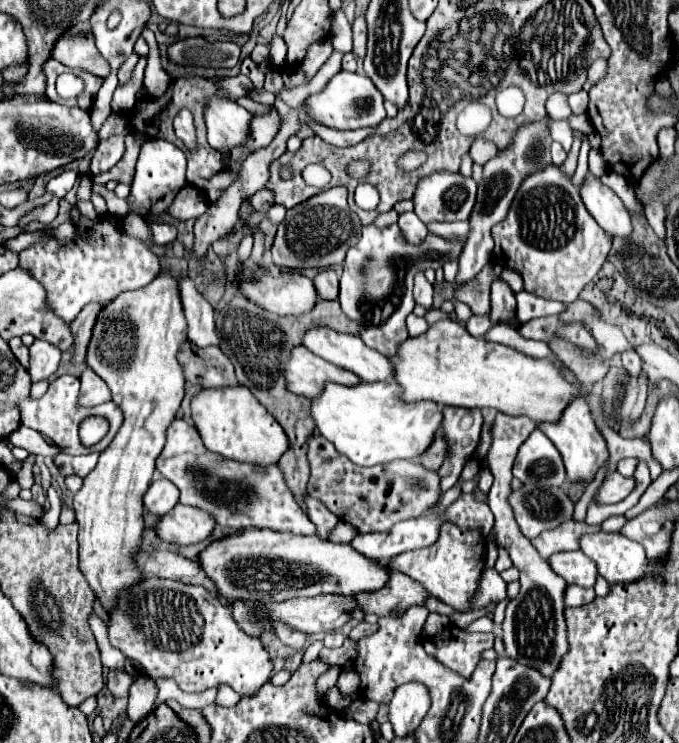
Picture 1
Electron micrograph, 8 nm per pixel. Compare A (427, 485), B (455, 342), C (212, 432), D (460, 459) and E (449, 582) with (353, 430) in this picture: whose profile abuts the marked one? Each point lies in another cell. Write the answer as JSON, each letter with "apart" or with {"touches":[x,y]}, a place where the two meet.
{"A":{"touches":[351,460]},"B":{"touches":[413,401]},"C":"apart","D":{"touches":[442,416]},"E":"apart"}

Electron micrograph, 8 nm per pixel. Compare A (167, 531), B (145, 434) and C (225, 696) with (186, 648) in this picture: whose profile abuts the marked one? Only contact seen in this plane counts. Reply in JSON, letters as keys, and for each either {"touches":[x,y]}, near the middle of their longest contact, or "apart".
{"A":"apart","B":{"touches":[124,588]},"C":{"touches":[231,689]}}

